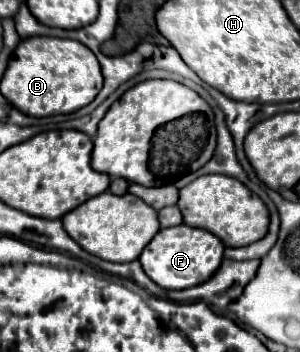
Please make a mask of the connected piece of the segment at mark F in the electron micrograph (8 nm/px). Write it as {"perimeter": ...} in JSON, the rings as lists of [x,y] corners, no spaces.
{"perimeter":[[[179,224],[173,228],[159,230],[157,236],[145,246],[139,256],[139,262],[145,274],[165,290],[185,290],[197,284],[203,284],[211,274],[219,268],[223,260],[223,242],[201,228],[191,228],[187,224]]]}

